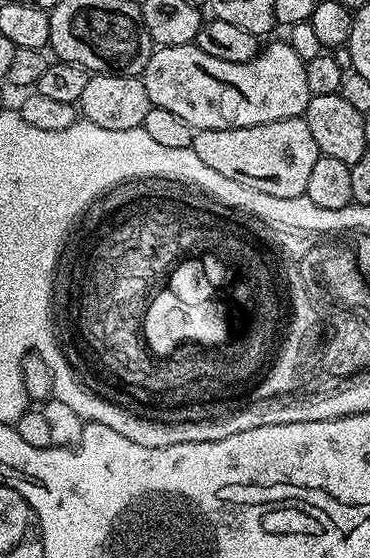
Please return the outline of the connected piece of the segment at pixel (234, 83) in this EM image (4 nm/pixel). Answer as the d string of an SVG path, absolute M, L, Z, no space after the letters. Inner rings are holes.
M285 41L271 43L268 47L266 44L254 59L244 63L217 61L217 57L209 57L209 53L194 45L160 47L152 50L149 65L145 65L141 78L152 107L169 109L169 113L177 113L177 117L181 117L181 121L185 121L192 129L201 131L294 119L306 112L312 97L305 81L305 61L297 57L297 53L293 53L293 49Z

